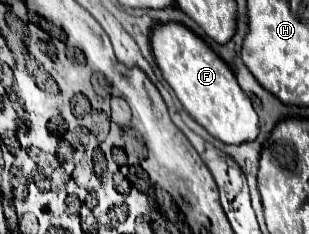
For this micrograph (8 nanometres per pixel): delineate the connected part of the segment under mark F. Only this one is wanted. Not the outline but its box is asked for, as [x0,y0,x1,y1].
[152,23,258,145]

